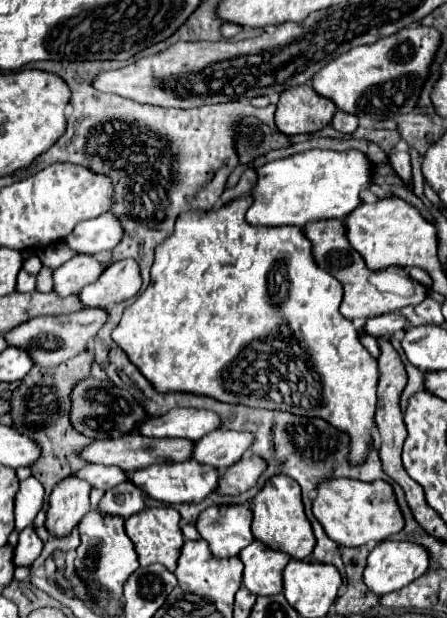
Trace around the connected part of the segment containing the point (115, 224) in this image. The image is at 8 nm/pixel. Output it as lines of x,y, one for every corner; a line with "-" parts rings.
103,213
101,217
79,221
73,233
65,239
65,243
75,253
89,253
89,255
109,255
123,237
121,219
115,213

